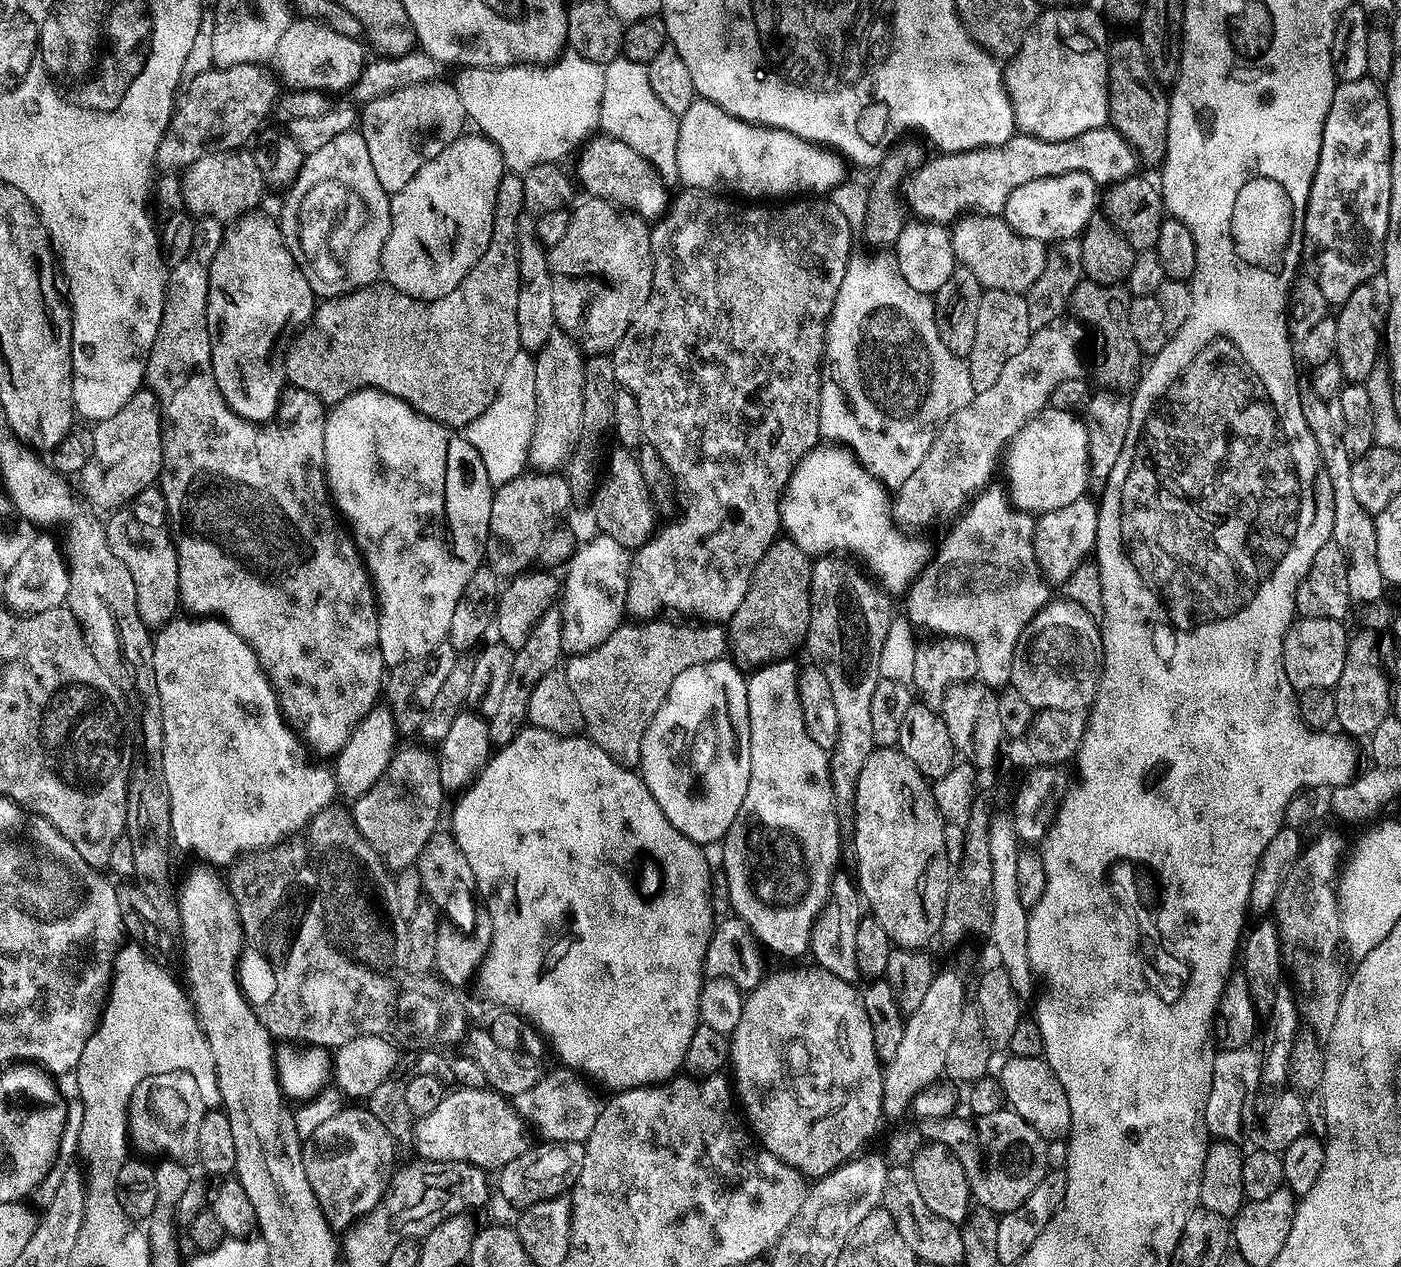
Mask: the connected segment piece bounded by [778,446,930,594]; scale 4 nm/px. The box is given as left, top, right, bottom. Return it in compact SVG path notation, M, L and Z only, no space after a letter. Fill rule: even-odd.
M813 447L805 451L792 471L791 478L788 479L788 486L782 493L778 513L778 520L784 523L784 528L788 531L785 532L787 539L793 540L812 558L820 558L825 554L849 552L850 555L857 556L858 559L868 563L867 571L885 593L895 594L894 592L900 591L903 593L911 588L913 580L920 575L924 565L928 563L930 548L928 552L926 541L915 540L914 537L903 536L899 532L901 529L894 523L894 504L890 499L890 492L888 496L887 490L863 468L865 465L847 447L832 447L836 448Z

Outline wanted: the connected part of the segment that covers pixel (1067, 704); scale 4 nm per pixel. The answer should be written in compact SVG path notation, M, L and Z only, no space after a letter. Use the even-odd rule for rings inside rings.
M1063 598L1053 599L1051 602L1038 609L1032 618L1030 618L1028 625L1022 630L1022 634L1018 638L1018 642L1014 646L1014 654L1012 655L1012 666L1010 669L1010 684L1011 687L1018 690L1018 694L1022 694L1022 698L1026 700L1028 705L1033 710L1051 710L1061 714L1076 714L1084 708L1087 709L1092 701L1096 699L1096 690L1098 687L1098 669L1102 664L1102 632L1092 619L1093 613L1087 612L1085 608L1079 608L1077 604Z

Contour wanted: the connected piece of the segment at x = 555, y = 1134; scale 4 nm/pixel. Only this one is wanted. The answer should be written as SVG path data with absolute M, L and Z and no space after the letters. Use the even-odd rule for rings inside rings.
M568 1070L559 1071L552 1072L549 1076L547 1073L534 1086L522 1090L522 1094L514 1097L514 1111L533 1133L536 1131L540 1135L541 1141L566 1145L583 1144L590 1130L594 1130L594 1122L598 1122L602 1104L584 1093L579 1075Z

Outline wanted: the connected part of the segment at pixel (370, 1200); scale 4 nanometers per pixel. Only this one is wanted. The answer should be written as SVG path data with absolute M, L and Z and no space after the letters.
M345 1107L343 1110L334 1114L332 1118L323 1122L322 1126L319 1126L318 1130L316 1130L314 1134L310 1134L308 1139L305 1139L302 1144L302 1146L304 1146L304 1164L302 1160L302 1171L305 1180L308 1181L308 1189L312 1192L312 1197L316 1200L316 1205L320 1208L320 1213L327 1223L331 1225L333 1229L340 1228L339 1230L347 1229L349 1226L355 1224L361 1216L372 1211L372 1209L380 1203L380 1198L384 1195L385 1190L384 1183L386 1180L386 1172L384 1176L384 1167L387 1166L388 1159L392 1156L392 1144L394 1144L393 1137L388 1135L388 1131L385 1130L384 1127L382 1127L381 1124L378 1123L378 1121L376 1121L370 1113L368 1113L368 1111L360 1109L359 1112L356 1108L347 1108L348 1107Z

